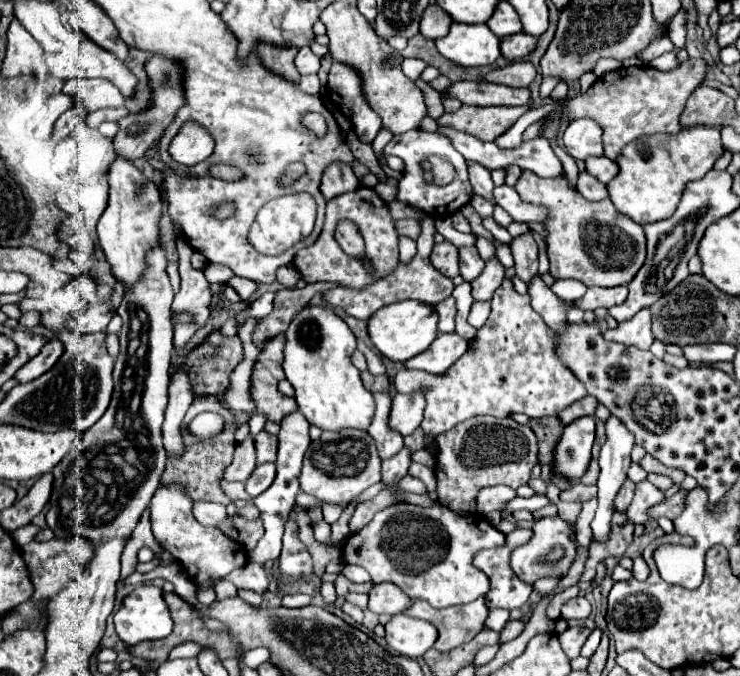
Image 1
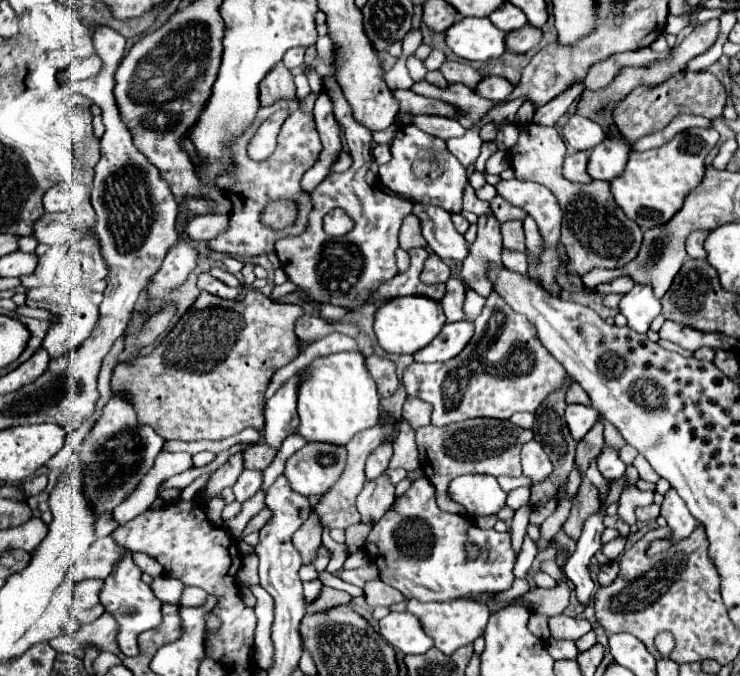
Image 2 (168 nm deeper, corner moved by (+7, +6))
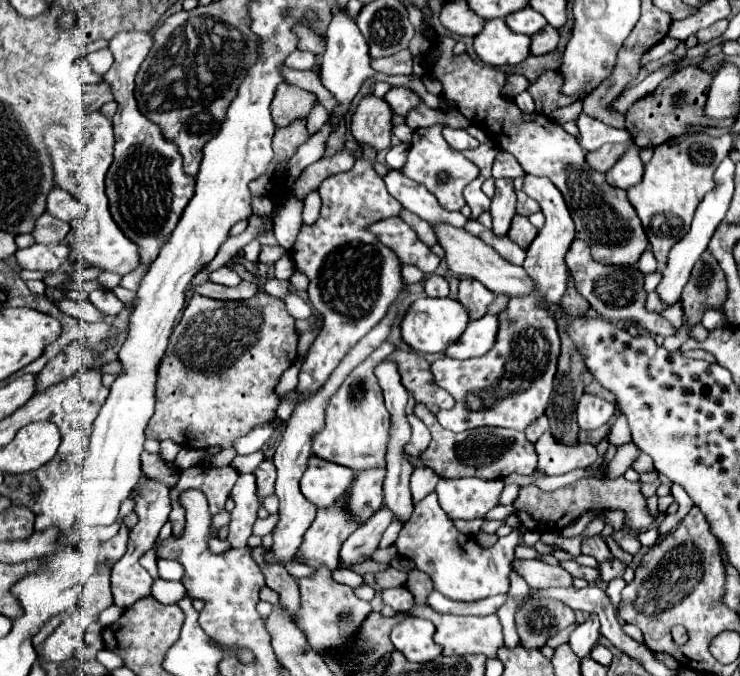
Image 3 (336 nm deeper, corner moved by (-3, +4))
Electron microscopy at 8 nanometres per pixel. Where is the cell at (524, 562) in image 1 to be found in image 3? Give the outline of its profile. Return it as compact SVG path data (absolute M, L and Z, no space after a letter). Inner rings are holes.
M430 493L426 499L416 503L414 515L402 527L396 547L402 557L414 559L416 569L432 577L434 589L440 589L442 595L454 601L480 601L508 591L508 575L512 571L510 563L514 559L516 547L516 529L512 529L510 535L498 539L494 547L482 549L476 541L472 541L472 537L466 537L454 527L454 521L448 519L440 507L436 493Z

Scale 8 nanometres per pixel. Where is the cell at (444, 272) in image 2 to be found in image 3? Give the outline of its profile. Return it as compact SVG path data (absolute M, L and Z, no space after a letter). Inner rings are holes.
M430 275L426 279L426 295L428 297L448 297L448 283L440 275Z

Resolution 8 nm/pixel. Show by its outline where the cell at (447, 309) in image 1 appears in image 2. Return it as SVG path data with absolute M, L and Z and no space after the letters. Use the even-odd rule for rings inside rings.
M448 279L446 281L446 295L442 297L440 305L442 305L442 311L444 311L448 323L454 323L454 321L462 321L464 319L462 317L464 291L466 291L466 287L462 285L462 281L458 281L458 279Z

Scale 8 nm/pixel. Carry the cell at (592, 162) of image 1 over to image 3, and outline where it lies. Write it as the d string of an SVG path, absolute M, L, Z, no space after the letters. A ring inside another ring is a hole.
M632 145L628 155L624 155L624 159L620 159L620 163L616 163L616 167L612 167L612 171L606 173L606 181L612 185L612 187L618 187L618 189L628 189L636 183L642 181L642 175L644 175L644 165L640 161L640 155L638 155L638 147Z

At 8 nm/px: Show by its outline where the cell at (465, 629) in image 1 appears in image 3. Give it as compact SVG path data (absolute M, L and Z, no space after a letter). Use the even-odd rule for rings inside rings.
M428 605L414 607L410 611L412 615L430 619L436 625L434 641L444 649L444 655L470 655L470 653L482 653L486 657L496 659L498 649L504 645L502 641L502 625L498 621L498 615L486 615L486 617L456 617L456 615L442 615L432 611Z

